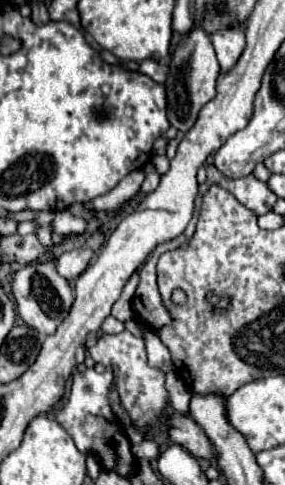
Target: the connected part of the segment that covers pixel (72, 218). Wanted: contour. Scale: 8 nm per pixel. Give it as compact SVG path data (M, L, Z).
M63 209L63 211L55 213L55 219L51 223L51 231L53 233L75 233L75 235L81 235L81 233L85 233L87 225L89 223L87 223L85 217L77 217L69 209Z

